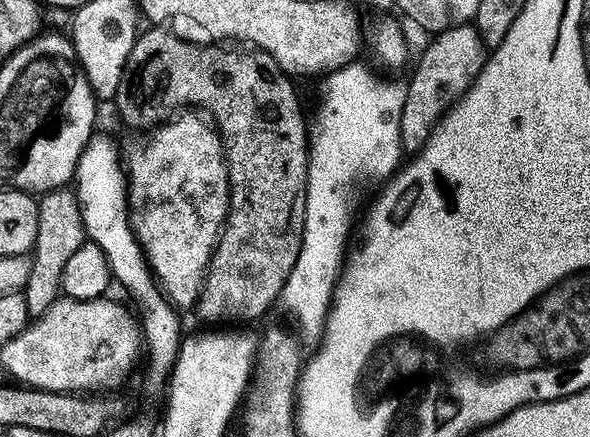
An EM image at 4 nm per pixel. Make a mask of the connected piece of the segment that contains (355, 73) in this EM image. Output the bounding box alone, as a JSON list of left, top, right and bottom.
[281,62,405,348]

